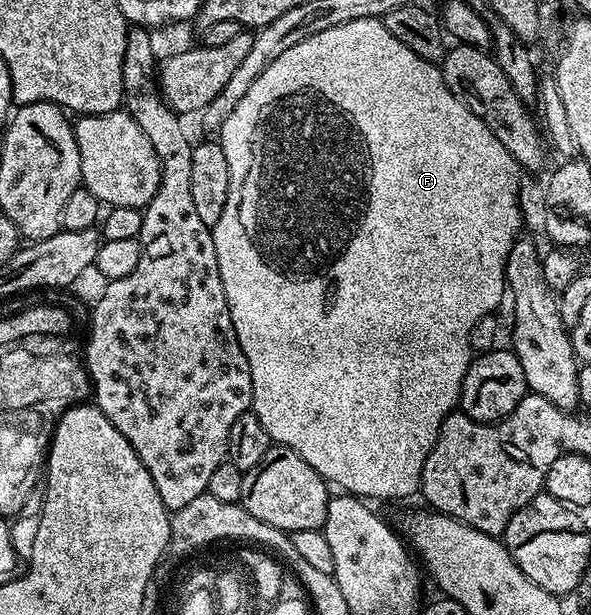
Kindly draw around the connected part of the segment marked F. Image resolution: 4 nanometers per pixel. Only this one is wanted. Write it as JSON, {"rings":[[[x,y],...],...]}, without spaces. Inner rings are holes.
{"rings":[[[368,17],[368,18],[367,18],[367,19],[351,19],[351,23],[339,23],[339,27],[331,27],[331,28],[330,28],[330,29],[328,29],[328,30],[327,30],[327,31],[319,31],[319,35],[311,35],[311,39],[303,39],[303,43],[295,43],[295,47],[291,47],[291,48],[290,48],[290,49],[289,49],[289,50],[288,50],[288,51],[283,51],[283,55],[279,55],[279,59],[275,59],[275,63],[271,63],[271,67],[267,67],[267,71],[263,71],[263,75],[259,75],[259,79],[255,79],[255,83],[251,83],[251,87],[247,87],[247,95],[243,95],[243,99],[239,99],[239,107],[235,107],[235,111],[231,111],[231,115],[227,115],[227,123],[223,123],[223,127],[222,127],[222,128],[221,128],[221,130],[219,130],[219,143],[220,143],[220,145],[221,145],[221,146],[222,146],[222,147],[223,147],[223,155],[227,155],[227,167],[228,167],[228,168],[229,168],[229,170],[231,170],[231,187],[227,187],[227,204],[226,204],[226,205],[225,205],[225,206],[223,206],[223,215],[219,215],[219,223],[215,223],[215,224],[214,224],[214,225],[212,225],[212,226],[211,226],[211,228],[212,228],[212,230],[213,230],[213,242],[214,242],[214,243],[215,243],[215,255],[216,255],[216,256],[217,256],[217,258],[218,258],[218,259],[219,259],[219,275],[220,275],[220,276],[221,276],[221,278],[222,278],[222,279],[223,279],[223,295],[224,295],[224,296],[225,296],[225,298],[226,298],[226,299],[227,299],[227,307],[228,307],[228,308],[229,308],[229,310],[230,310],[230,311],[231,311],[231,323],[232,323],[232,324],[233,324],[233,326],[234,326],[234,327],[235,327],[235,335],[236,335],[236,336],[237,336],[237,338],[238,338],[238,339],[239,339],[239,347],[243,347],[243,355],[247,355],[247,367],[248,367],[248,368],[249,368],[249,370],[250,370],[250,371],[251,371],[251,387],[252,387],[252,388],[253,388],[253,403],[252,403],[252,406],[251,406],[251,412],[253,412],[253,414],[255,414],[255,416],[256,416],[256,417],[257,417],[257,418],[258,418],[258,419],[259,419],[259,423],[263,423],[263,427],[267,427],[267,435],[268,435],[268,436],[269,436],[269,439],[270,439],[270,442],[273,442],[273,443],[276,443],[276,444],[279,444],[279,445],[286,445],[286,446],[287,446],[287,447],[291,447],[291,451],[295,451],[295,452],[296,452],[296,453],[298,453],[298,454],[299,454],[299,456],[300,456],[300,457],[301,457],[301,458],[303,458],[303,459],[304,459],[304,461],[306,461],[306,462],[307,462],[307,463],[311,463],[311,467],[312,467],[312,468],[313,468],[313,470],[315,470],[315,472],[317,472],[317,474],[319,474],[319,475],[320,475],[320,476],[321,476],[321,478],[322,478],[322,479],[323,479],[323,480],[325,480],[325,481],[326,481],[326,482],[327,482],[327,483],[328,483],[328,484],[329,484],[329,485],[330,485],[330,486],[333,486],[333,487],[336,487],[336,485],[338,485],[338,487],[339,487],[339,488],[341,488],[341,489],[338,489],[338,490],[341,490],[341,491],[344,491],[344,492],[345,492],[345,493],[346,493],[346,494],[349,494],[349,495],[352,495],[352,496],[355,496],[355,497],[359,497],[359,498],[362,498],[362,499],[370,499],[370,498],[369,498],[369,497],[378,497],[378,499],[379,499],[379,500],[381,500],[381,501],[397,501],[397,500],[399,500],[399,499],[400,499],[400,497],[409,497],[409,496],[411,496],[411,495],[412,495],[412,493],[414,493],[414,494],[416,494],[416,493],[417,493],[417,492],[418,492],[418,490],[420,490],[420,488],[421,488],[421,472],[422,472],[422,471],[423,471],[423,463],[427,463],[427,455],[431,455],[431,447],[435,447],[435,439],[436,439],[436,438],[437,438],[437,436],[438,436],[438,435],[439,435],[439,427],[440,427],[440,426],[441,426],[441,424],[442,424],[442,423],[443,423],[443,419],[444,419],[444,418],[445,418],[445,417],[446,417],[446,415],[447,415],[447,414],[448,414],[448,413],[452,413],[452,412],[454,412],[454,410],[456,410],[456,409],[457,409],[457,408],[458,408],[458,405],[459,405],[459,402],[460,402],[460,399],[461,399],[461,388],[462,388],[462,387],[463,387],[463,379],[464,379],[464,378],[465,378],[465,376],[466,376],[466,375],[467,375],[467,371],[468,371],[468,370],[469,370],[469,363],[470,363],[470,360],[471,360],[471,348],[470,348],[470,346],[469,346],[469,336],[470,336],[470,335],[471,335],[471,333],[472,333],[472,329],[473,329],[473,328],[474,328],[474,327],[475,327],[475,325],[476,325],[476,324],[477,324],[477,323],[479,323],[479,321],[480,321],[480,320],[481,320],[481,319],[483,319],[483,318],[484,318],[484,317],[487,317],[487,316],[490,316],[490,314],[492,314],[492,313],[493,313],[493,312],[494,312],[494,310],[493,310],[493,308],[495,308],[495,307],[496,307],[496,305],[497,305],[497,304],[499,304],[499,303],[500,303],[500,301],[501,301],[501,300],[503,300],[503,299],[504,299],[504,300],[506,300],[506,297],[507,297],[507,286],[506,286],[506,283],[505,283],[505,264],[506,264],[506,263],[507,263],[507,255],[508,255],[508,254],[509,254],[509,252],[510,252],[510,251],[511,251],[511,247],[512,247],[512,246],[513,246],[513,244],[514,244],[514,243],[516,243],[516,241],[517,241],[517,240],[519,240],[519,234],[520,234],[520,233],[517,233],[517,232],[519,232],[519,231],[520,231],[520,229],[521,229],[521,201],[520,201],[520,199],[519,199],[519,198],[517,198],[517,196],[519,196],[519,195],[520,195],[520,193],[521,193],[521,185],[520,185],[520,183],[519,183],[519,182],[517,182],[517,173],[518,173],[518,174],[519,174],[519,166],[518,166],[518,163],[517,163],[517,160],[515,160],[515,158],[513,158],[513,157],[512,157],[512,155],[510,155],[510,154],[509,154],[509,152],[508,152],[508,151],[507,151],[507,147],[503,147],[503,143],[499,143],[499,139],[495,139],[495,135],[491,135],[491,131],[490,131],[490,130],[489,130],[489,129],[488,129],[488,128],[487,128],[487,126],[485,126],[485,125],[484,125],[484,124],[483,124],[483,122],[482,122],[482,121],[481,121],[481,120],[480,120],[480,119],[479,119],[479,118],[478,118],[478,117],[477,117],[477,116],[476,116],[476,115],[474,115],[474,114],[473,114],[473,113],[472,113],[472,111],[471,111],[471,110],[469,110],[469,108],[467,108],[467,106],[465,106],[465,104],[464,104],[464,103],[462,103],[462,101],[461,101],[461,100],[459,100],[459,98],[457,98],[457,96],[456,96],[456,95],[455,95],[455,94],[454,94],[454,93],[453,93],[453,92],[451,92],[451,91],[450,91],[450,89],[449,89],[449,88],[448,88],[448,87],[447,87],[447,83],[446,83],[446,82],[445,82],[445,80],[444,80],[444,79],[443,79],[443,75],[442,75],[442,74],[441,74],[441,71],[440,71],[440,68],[438,68],[438,66],[437,66],[437,65],[436,65],[436,64],[434,64],[434,62],[431,62],[431,61],[428,61],[428,60],[427,60],[427,59],[419,59],[419,55],[415,55],[415,51],[411,51],[411,47],[403,47],[403,43],[399,43],[399,39],[395,39],[395,35],[391,35],[391,31],[387,31],[387,27],[386,27],[386,26],[385,26],[385,22],[384,22],[384,20],[381,20],[381,19],[378,19],[378,18],[375,18],[375,17]]]}

